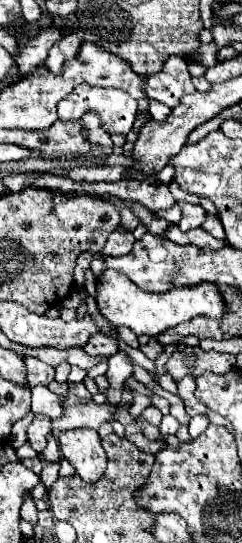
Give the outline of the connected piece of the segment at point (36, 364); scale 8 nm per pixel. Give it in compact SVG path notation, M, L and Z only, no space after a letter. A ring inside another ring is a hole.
M27 357L27 381L31 387L35 385L49 385L55 379L55 367L51 367L49 363L43 363L37 357Z

